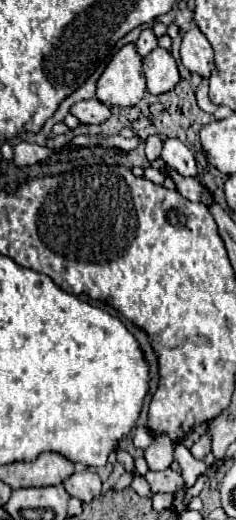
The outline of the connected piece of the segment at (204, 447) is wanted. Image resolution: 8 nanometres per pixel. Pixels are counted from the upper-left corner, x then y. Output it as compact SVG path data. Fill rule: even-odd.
M201 435L199 441L195 441L189 449L193 453L195 459L205 459L205 455L211 451L211 441L209 441L209 435Z

